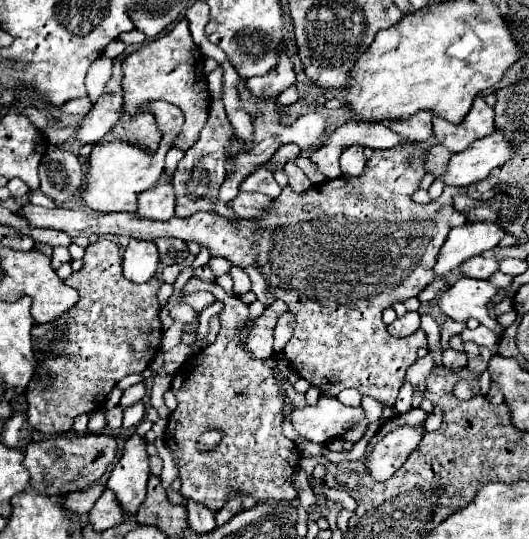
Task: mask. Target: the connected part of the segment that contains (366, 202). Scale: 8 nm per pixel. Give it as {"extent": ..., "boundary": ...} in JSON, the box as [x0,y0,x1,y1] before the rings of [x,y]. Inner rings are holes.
{"extent":[19,143,495,405],"boundary":[[[403,143],[403,145],[397,145],[397,147],[391,147],[391,149],[377,149],[371,157],[371,161],[367,163],[365,167],[365,173],[359,175],[359,177],[339,177],[339,179],[327,179],[319,185],[313,185],[311,189],[307,189],[305,193],[295,193],[291,191],[291,187],[283,187],[281,195],[273,201],[271,205],[271,211],[265,219],[261,221],[245,221],[245,219],[239,219],[239,221],[231,221],[231,219],[225,219],[225,217],[219,217],[217,213],[195,213],[191,215],[189,219],[181,219],[181,217],[171,217],[169,221],[153,221],[153,219],[139,219],[137,213],[97,213],[97,211],[91,211],[91,209],[63,209],[63,207],[55,207],[55,209],[45,209],[45,207],[35,207],[35,205],[23,205],[19,209],[19,215],[27,217],[29,223],[33,227],[45,227],[45,229],[59,229],[59,231],[65,231],[69,233],[71,237],[79,237],[79,235],[97,235],[97,237],[105,237],[105,235],[123,235],[123,237],[133,237],[133,239],[143,239],[143,241],[155,241],[159,237],[177,237],[177,239],[183,239],[183,241],[197,241],[201,245],[207,245],[211,255],[217,255],[217,257],[225,257],[229,259],[233,265],[237,267],[245,267],[245,265],[257,265],[261,269],[261,273],[265,275],[267,279],[267,285],[273,287],[273,293],[277,299],[285,301],[287,307],[295,313],[295,333],[291,337],[291,341],[285,345],[283,349],[283,355],[285,359],[289,361],[289,365],[293,367],[295,373],[299,373],[303,379],[307,379],[313,387],[317,387],[321,391],[321,395],[325,397],[335,397],[337,393],[341,393],[343,389],[347,387],[353,387],[357,389],[361,395],[371,395],[375,399],[379,399],[381,403],[385,405],[393,405],[395,403],[395,397],[397,397],[397,391],[401,387],[401,383],[405,381],[405,371],[411,363],[415,363],[417,359],[417,349],[419,347],[427,347],[427,335],[425,331],[417,331],[413,335],[409,335],[407,339],[401,339],[401,337],[393,337],[387,333],[387,326],[381,321],[381,311],[385,309],[385,301],[389,301],[389,295],[399,295],[399,291],[415,291],[415,297],[423,291],[425,285],[429,285],[433,279],[435,279],[435,273],[433,273],[433,265],[437,261],[437,253],[441,249],[441,245],[445,243],[447,239],[447,233],[453,225],[461,225],[461,213],[457,213],[453,207],[451,207],[451,197],[455,193],[463,193],[463,195],[469,195],[473,199],[491,199],[495,195],[495,191],[491,191],[491,179],[483,179],[475,185],[469,185],[469,187],[445,187],[441,197],[437,201],[431,201],[427,205],[419,205],[415,203],[405,191],[407,191],[407,183],[405,183],[405,189],[403,189],[403,171],[417,171],[417,165],[419,165],[419,159],[425,157],[425,149],[429,149],[427,143]],[[409,157],[415,157],[417,161],[413,165],[407,163]]]}

